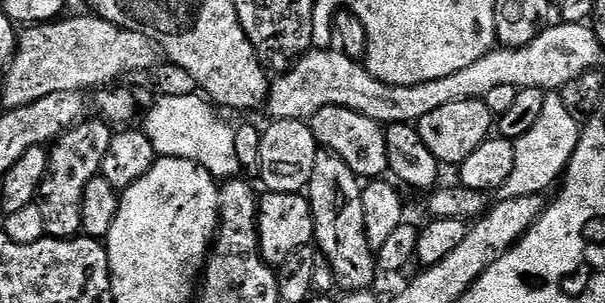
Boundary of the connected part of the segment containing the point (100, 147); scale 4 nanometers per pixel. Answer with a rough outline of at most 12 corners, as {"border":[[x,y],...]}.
{"border":[[79,122],[49,149],[36,202],[46,235],[82,232],[84,190],[114,137]]}

